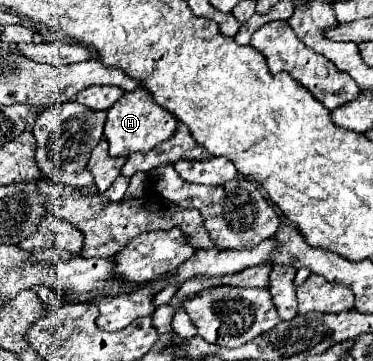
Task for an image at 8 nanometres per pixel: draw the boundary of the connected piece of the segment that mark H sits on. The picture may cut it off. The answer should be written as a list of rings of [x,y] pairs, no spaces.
[[[137,88],[133,92],[127,92],[109,112],[105,120],[105,136],[109,142],[109,154],[113,158],[127,158],[135,152],[149,152],[157,144],[169,140],[177,132],[177,120],[167,112],[165,108],[159,108],[155,104],[153,96],[145,88]]]

